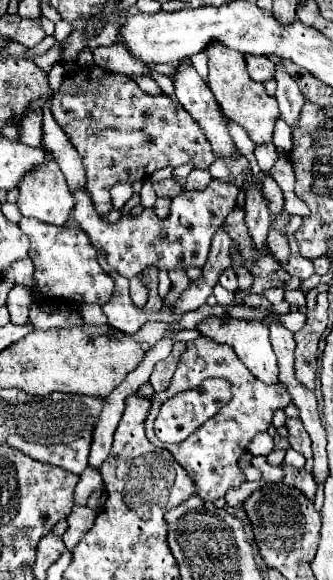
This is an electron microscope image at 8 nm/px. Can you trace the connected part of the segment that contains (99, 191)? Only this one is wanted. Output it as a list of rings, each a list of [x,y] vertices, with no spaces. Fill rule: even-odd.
[[[97,65],[93,67],[79,67],[71,75],[65,77],[59,93],[53,95],[53,117],[59,123],[59,127],[67,133],[73,147],[83,157],[85,173],[87,173],[87,189],[93,199],[95,211],[105,217],[109,211],[113,211],[109,189],[119,183],[135,183],[139,179],[151,177],[153,171],[163,167],[179,167],[183,163],[193,163],[195,169],[207,169],[209,163],[213,163],[217,157],[213,157],[213,149],[209,149],[209,141],[205,141],[201,129],[197,129],[197,123],[189,117],[189,113],[181,107],[181,103],[173,101],[167,95],[147,95],[143,93],[135,81],[131,81],[127,75],[105,71]]]

